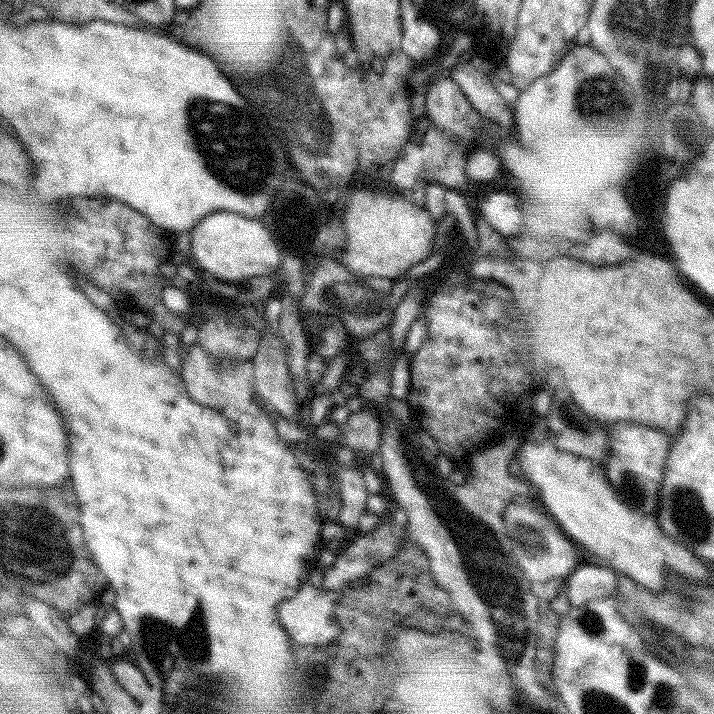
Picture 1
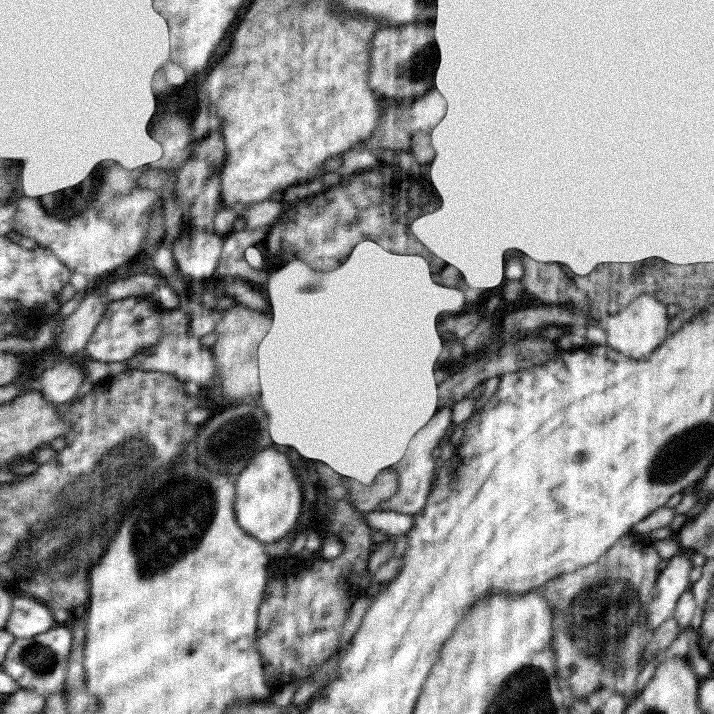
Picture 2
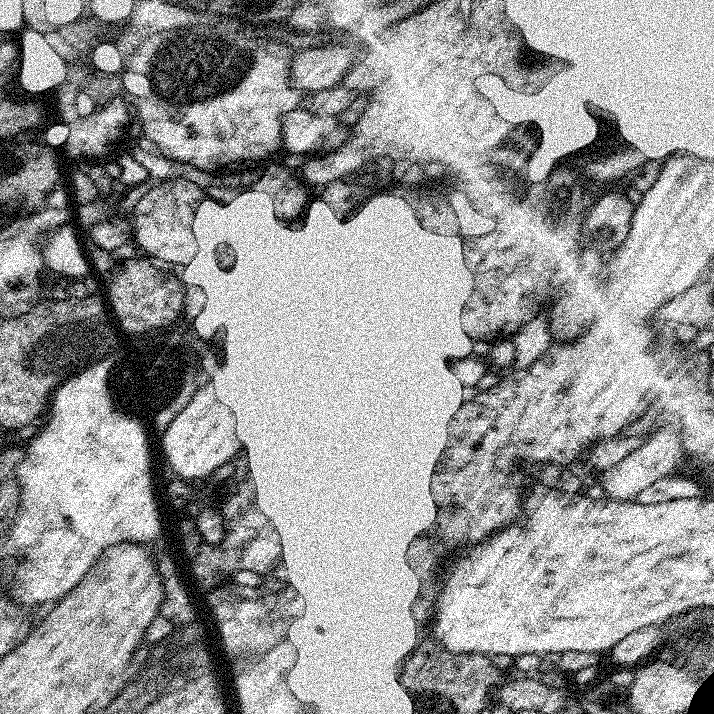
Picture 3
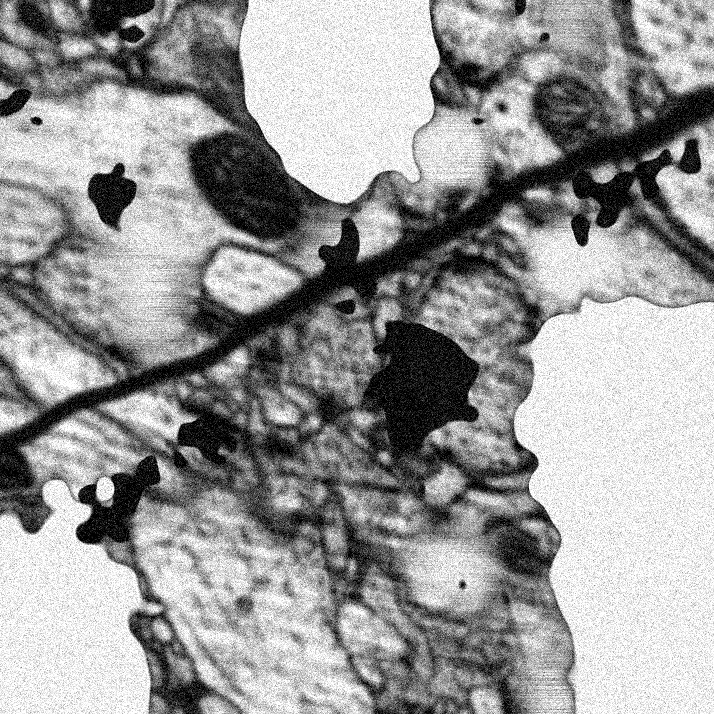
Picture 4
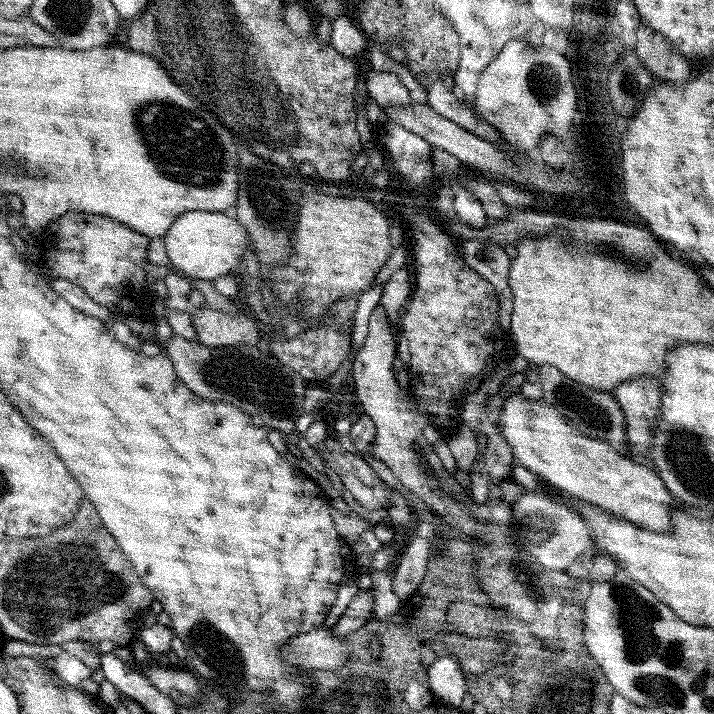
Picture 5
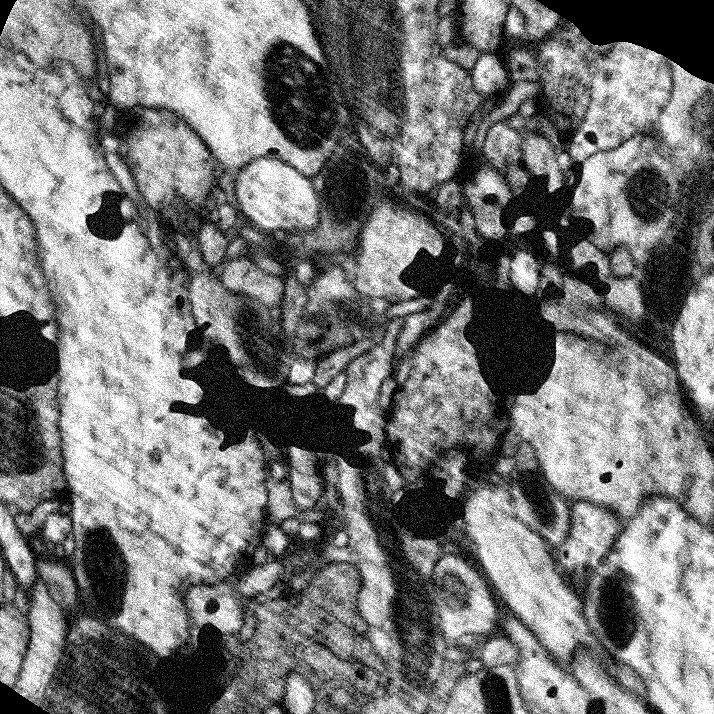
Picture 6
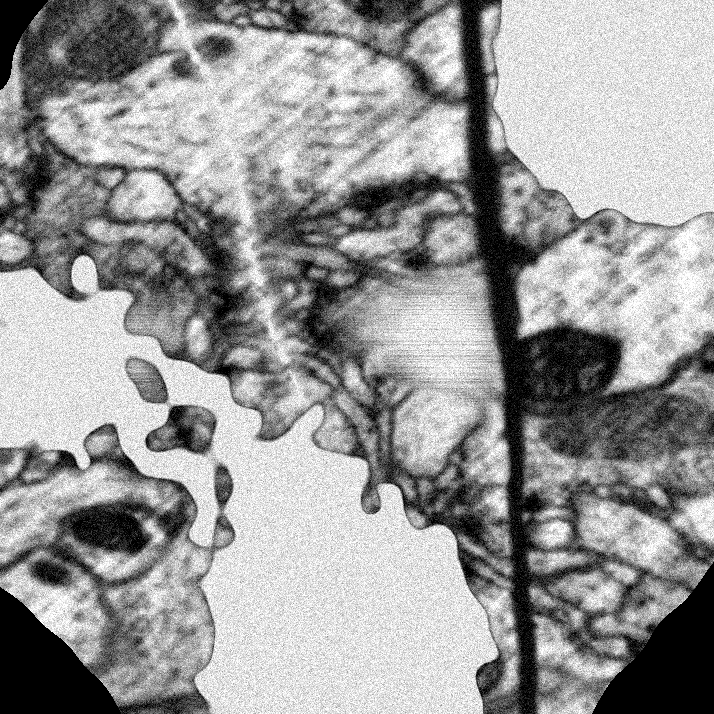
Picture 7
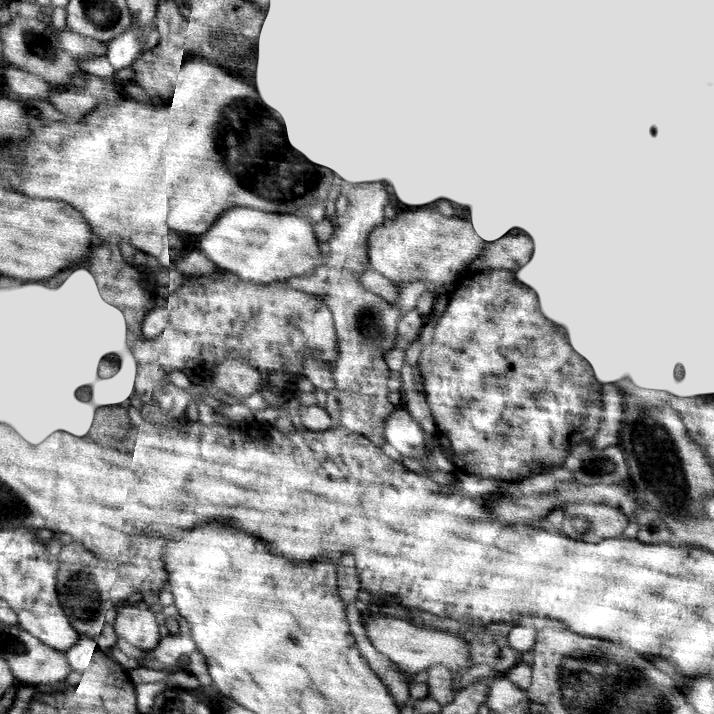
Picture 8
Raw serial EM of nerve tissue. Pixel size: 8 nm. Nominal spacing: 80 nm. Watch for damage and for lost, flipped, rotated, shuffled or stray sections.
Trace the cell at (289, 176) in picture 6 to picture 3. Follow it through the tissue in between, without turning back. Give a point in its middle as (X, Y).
(206, 434)

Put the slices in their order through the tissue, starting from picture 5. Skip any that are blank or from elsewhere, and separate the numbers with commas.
5, 6, 1, 2, 7, 4, 3, 8

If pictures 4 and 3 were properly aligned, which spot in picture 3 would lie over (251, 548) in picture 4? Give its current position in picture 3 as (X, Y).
(497, 547)

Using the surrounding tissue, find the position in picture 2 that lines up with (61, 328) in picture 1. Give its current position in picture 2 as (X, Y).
(391, 647)

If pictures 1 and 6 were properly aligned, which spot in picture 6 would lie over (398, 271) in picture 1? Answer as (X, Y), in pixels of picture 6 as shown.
(408, 300)

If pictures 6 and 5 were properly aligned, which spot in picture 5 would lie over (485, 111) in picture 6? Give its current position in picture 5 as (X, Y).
(366, 80)

